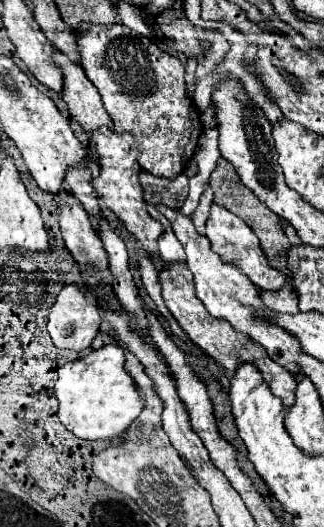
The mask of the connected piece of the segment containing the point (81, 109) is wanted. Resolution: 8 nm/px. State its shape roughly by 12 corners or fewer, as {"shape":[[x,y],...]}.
{"shape":[[63,52],[53,64],[63,72],[69,114],[93,132],[113,128],[101,94]]}

